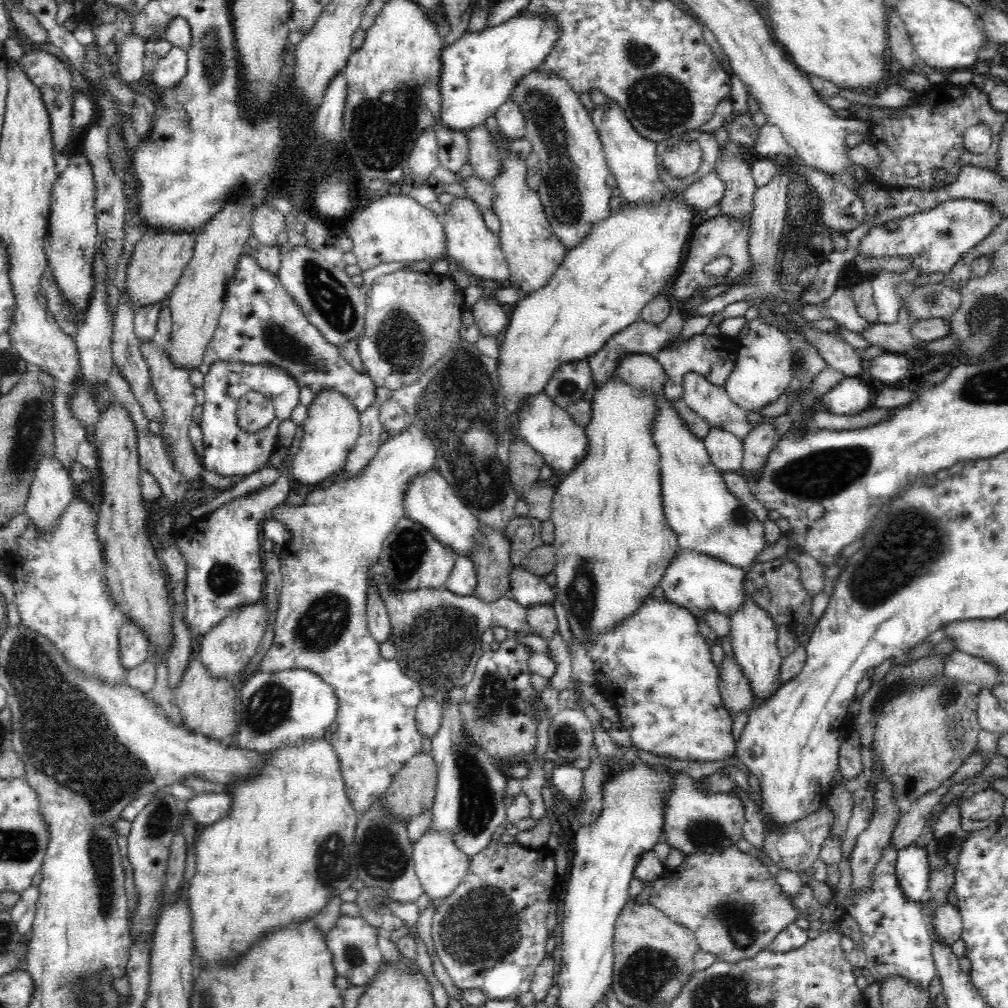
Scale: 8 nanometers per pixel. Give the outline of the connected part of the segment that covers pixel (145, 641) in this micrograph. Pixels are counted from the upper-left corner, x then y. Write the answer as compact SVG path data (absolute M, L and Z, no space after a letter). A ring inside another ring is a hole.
M127 620L121 626L119 630L119 659L126 671L139 666L140 662L148 658L150 648L149 635L136 623Z

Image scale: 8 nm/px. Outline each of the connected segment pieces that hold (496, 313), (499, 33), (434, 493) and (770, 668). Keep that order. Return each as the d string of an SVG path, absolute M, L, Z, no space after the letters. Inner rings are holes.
M480 300L473 306L473 320L478 327L480 338L499 338L509 325L506 314L496 300Z
M516 15L482 31L466 31L442 51L441 120L450 131L466 134L484 125L509 99L515 86L544 62L558 38L558 25L540 15Z
M431 469L414 479L405 493L404 504L405 517L430 531L434 539L456 553L456 558L468 557L479 547L477 538L481 522L460 502L438 471Z
M748 596L745 603L729 619L735 659L749 681L751 692L756 699L756 706L762 706L770 702L778 689L782 687L780 670L783 658L777 645L777 626L774 625L768 613L758 607Z

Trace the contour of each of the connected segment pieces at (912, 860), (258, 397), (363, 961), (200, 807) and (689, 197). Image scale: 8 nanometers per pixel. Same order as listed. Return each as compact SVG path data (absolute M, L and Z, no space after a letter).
M910 845L897 852L894 873L902 895L918 903L927 894L928 861L926 851L916 845Z
M260 393L244 395L235 411L236 424L249 434L255 434L266 428L274 420L274 406Z
M340 915L334 928L325 936L327 948L332 956L334 974L346 978L349 982L347 988L368 983L385 962L376 941L376 929L362 917L351 918Z
M197 793L185 803L191 819L198 828L228 818L232 812L233 798L226 793Z
M712 170L700 180L692 182L682 194L681 198L691 207L691 210L708 210L721 202L725 194L725 184Z

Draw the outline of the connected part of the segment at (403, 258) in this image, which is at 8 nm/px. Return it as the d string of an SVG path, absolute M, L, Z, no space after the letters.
M385 191L377 195L347 220L346 233L354 243L353 253L363 272L379 264L436 263L448 256L444 225L432 211L408 194Z

